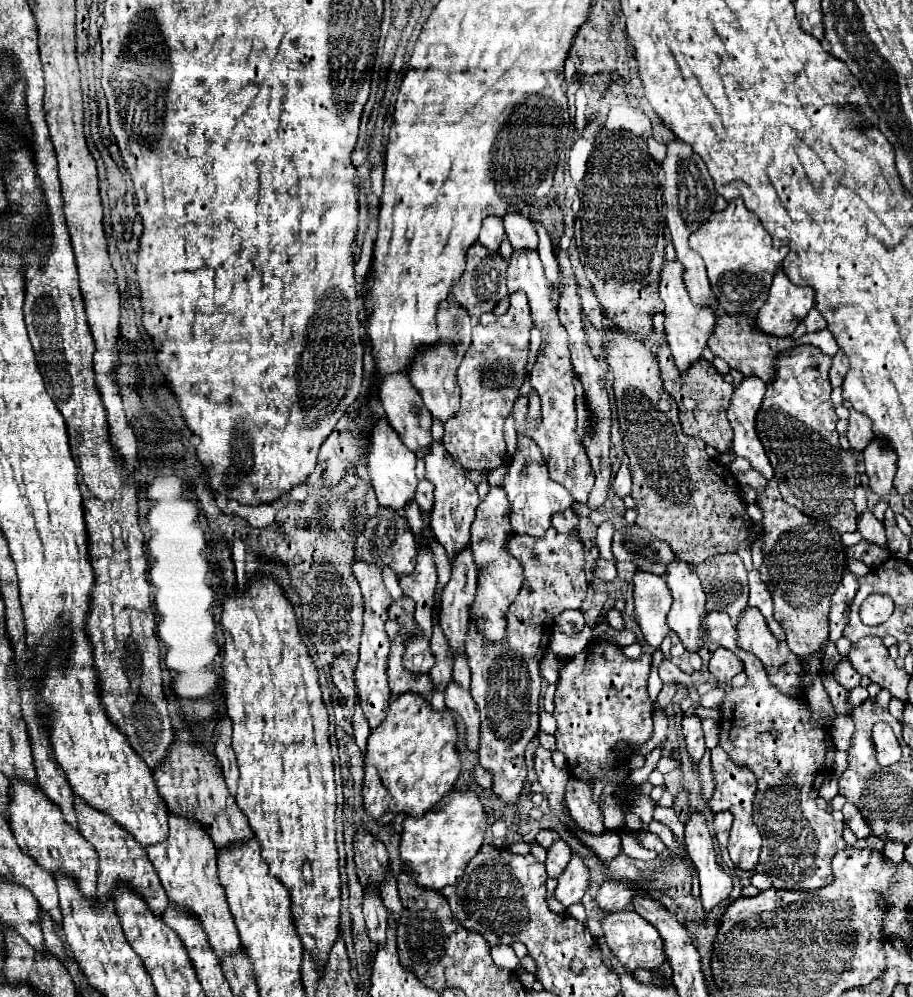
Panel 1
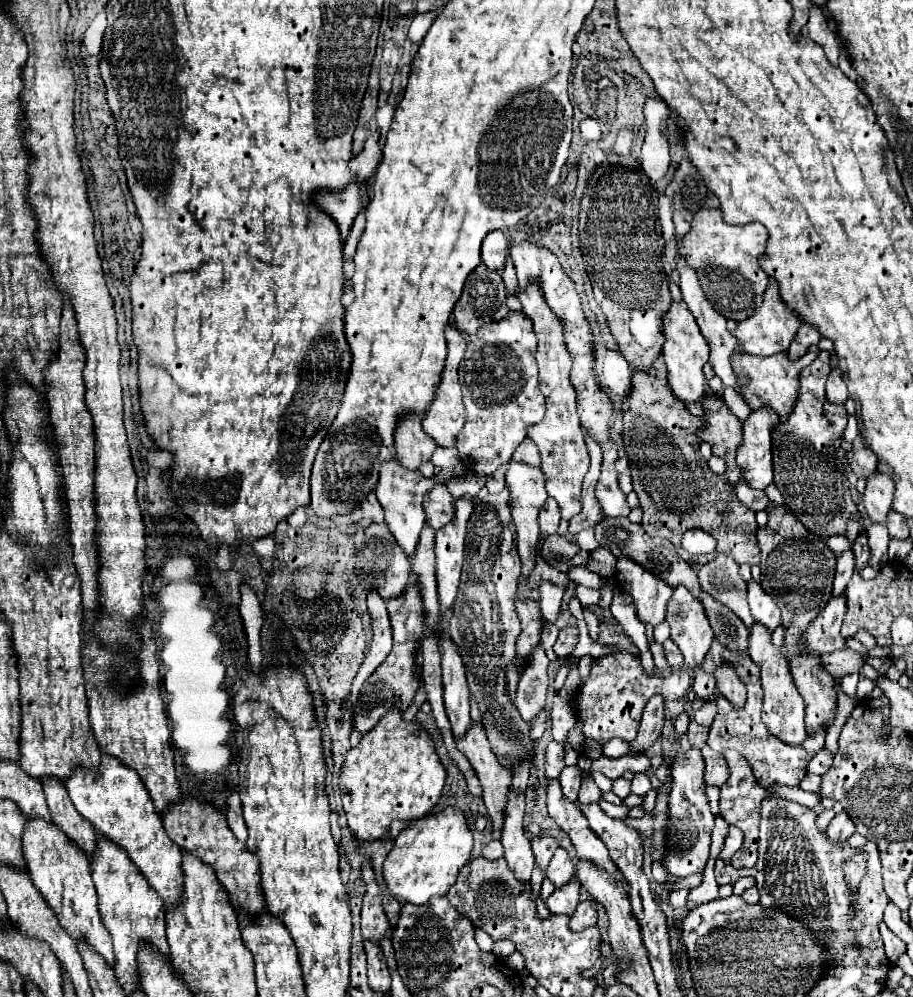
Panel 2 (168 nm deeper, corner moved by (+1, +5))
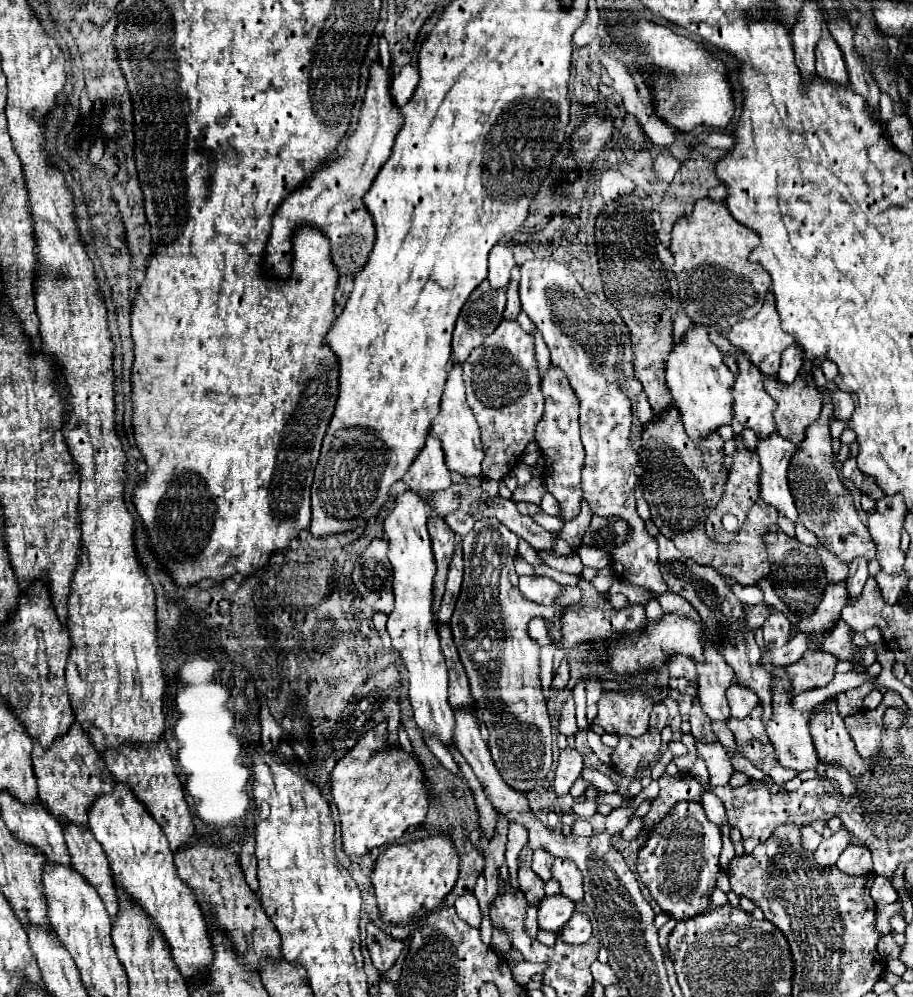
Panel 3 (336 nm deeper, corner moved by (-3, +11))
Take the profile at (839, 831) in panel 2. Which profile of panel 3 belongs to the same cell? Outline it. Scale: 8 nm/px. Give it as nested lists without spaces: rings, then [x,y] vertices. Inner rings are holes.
[[[841,827],[835,835],[831,835],[831,839],[821,841],[819,847],[815,849],[817,865],[819,867],[833,867],[847,845],[849,845],[849,831],[845,827]]]

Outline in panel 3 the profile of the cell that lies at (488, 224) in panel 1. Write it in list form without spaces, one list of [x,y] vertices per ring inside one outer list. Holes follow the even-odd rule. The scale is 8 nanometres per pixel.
[[[495,245],[489,253],[489,285],[491,289],[507,289],[511,281],[511,269],[515,267],[513,253],[507,245]]]

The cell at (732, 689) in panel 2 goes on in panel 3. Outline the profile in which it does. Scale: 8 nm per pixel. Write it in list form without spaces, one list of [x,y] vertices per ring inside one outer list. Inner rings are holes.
[[[731,687],[727,691],[727,699],[729,699],[731,715],[735,719],[745,719],[759,703],[759,701],[755,701],[755,693],[751,693],[751,689],[743,689],[743,687]]]

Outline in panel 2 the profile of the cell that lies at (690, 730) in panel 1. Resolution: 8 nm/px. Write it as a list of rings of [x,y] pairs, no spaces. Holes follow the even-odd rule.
[[[689,749],[685,755],[677,755],[671,765],[671,777],[673,777],[673,789],[669,793],[669,851],[663,865],[673,875],[689,875],[699,873],[707,859],[709,859],[709,845],[711,845],[711,829],[713,829],[713,815],[709,811],[709,799],[705,793],[705,761],[701,757],[701,751]]]

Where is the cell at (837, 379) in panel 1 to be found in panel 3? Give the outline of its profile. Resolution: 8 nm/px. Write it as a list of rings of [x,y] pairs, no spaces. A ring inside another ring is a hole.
[[[833,387],[833,415],[835,415],[835,419],[839,419],[839,421],[849,419],[851,413],[853,413],[851,393],[839,393],[839,389]]]

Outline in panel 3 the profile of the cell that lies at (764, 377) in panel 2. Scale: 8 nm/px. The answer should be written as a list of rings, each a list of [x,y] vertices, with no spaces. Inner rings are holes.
[[[765,377],[765,389],[779,405],[775,421],[779,421],[779,435],[799,445],[805,439],[805,429],[819,419],[821,401],[813,387],[807,387],[807,377],[797,377],[791,385],[779,385],[775,377]]]

